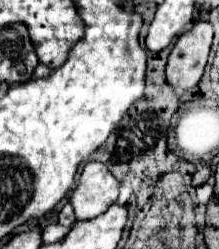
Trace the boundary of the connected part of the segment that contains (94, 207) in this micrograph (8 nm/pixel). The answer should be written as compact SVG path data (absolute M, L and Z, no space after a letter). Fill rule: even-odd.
M88 161L80 173L76 189L70 195L76 219L84 221L102 215L108 205L118 199L118 193L120 185L108 167L100 161Z

